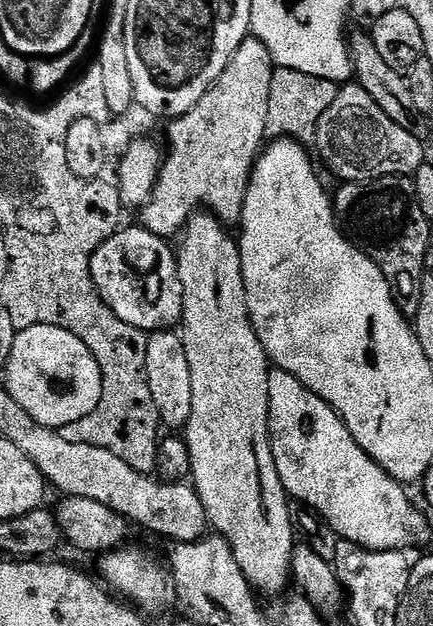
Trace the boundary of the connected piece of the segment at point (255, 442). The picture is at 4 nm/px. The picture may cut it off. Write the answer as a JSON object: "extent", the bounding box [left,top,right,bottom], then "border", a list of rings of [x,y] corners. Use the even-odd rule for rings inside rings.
{"extent":[176,215,295,598],"border":[[[194,215],[188,225],[180,234],[181,249],[176,250],[177,270],[179,271],[179,283],[181,284],[181,320],[179,322],[179,332],[181,342],[187,351],[187,364],[191,367],[191,419],[183,430],[183,439],[189,444],[189,454],[191,455],[191,484],[197,490],[199,499],[209,516],[209,524],[220,536],[224,537],[226,543],[231,547],[235,559],[239,563],[249,585],[260,594],[262,598],[277,597],[288,585],[291,585],[291,559],[293,558],[293,547],[295,544],[295,534],[289,506],[291,498],[286,493],[283,483],[279,479],[279,471],[275,467],[273,458],[273,443],[269,432],[269,400],[267,399],[267,379],[271,362],[265,356],[263,347],[257,338],[255,327],[249,318],[249,304],[245,294],[245,284],[243,283],[243,271],[241,270],[241,247],[236,236],[233,237],[228,228],[222,225],[216,217],[212,215]]]}

